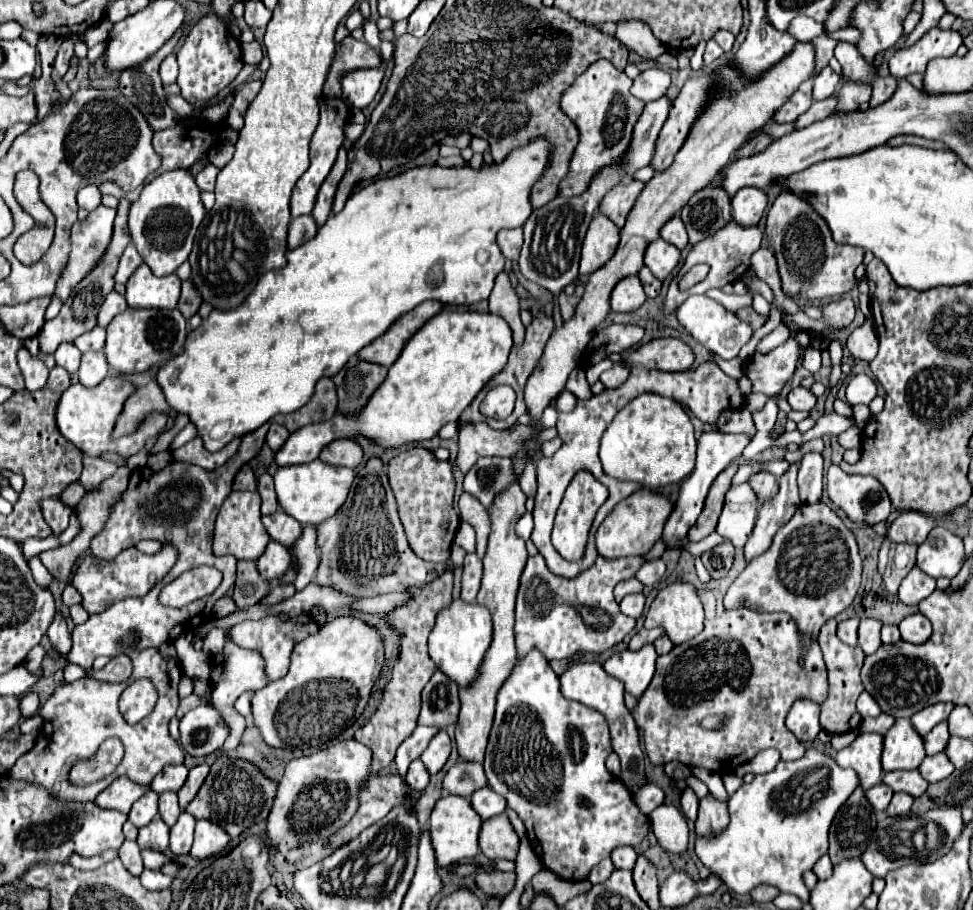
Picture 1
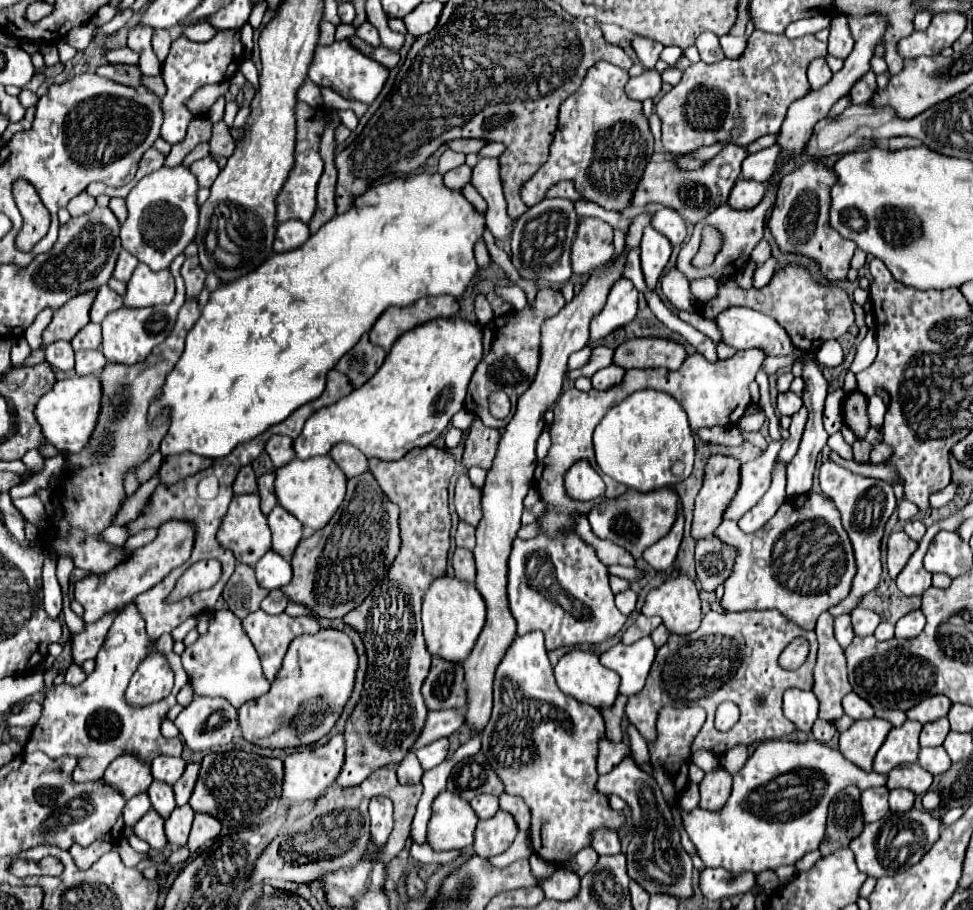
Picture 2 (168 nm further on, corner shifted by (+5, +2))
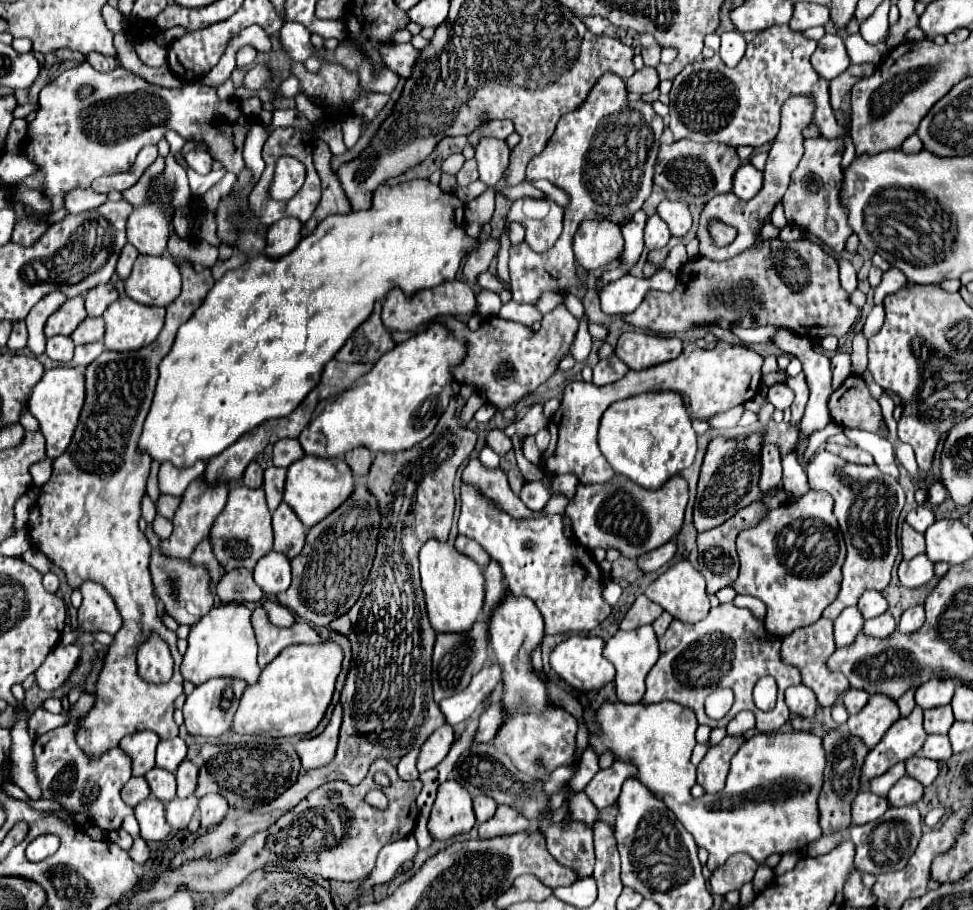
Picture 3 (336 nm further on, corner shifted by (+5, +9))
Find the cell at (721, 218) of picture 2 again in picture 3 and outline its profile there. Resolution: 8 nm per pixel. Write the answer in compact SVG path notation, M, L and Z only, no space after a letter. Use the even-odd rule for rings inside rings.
M793 95L793 97L787 99L787 103L783 103L783 109L781 109L781 129L779 129L779 135L775 137L775 141L773 141L773 145L769 149L769 159L767 159L767 165L765 165L765 183L763 183L763 189L753 199L749 199L749 201L741 201L735 193L723 193L723 195L713 197L703 207L703 213L699 217L699 227L697 227L699 255L701 257L707 257L711 261L727 261L727 259L743 253L745 249L749 249L755 243L755 239L757 239L765 219L771 215L775 205L785 195L791 171L797 167L799 159L803 157L803 141L805 141L803 139L803 129L811 125L813 113L815 113L815 101L809 95ZM709 217L717 217L725 225L735 227L737 229L737 239L731 245L727 245L727 247L715 247L711 243L709 233L707 233L707 219Z

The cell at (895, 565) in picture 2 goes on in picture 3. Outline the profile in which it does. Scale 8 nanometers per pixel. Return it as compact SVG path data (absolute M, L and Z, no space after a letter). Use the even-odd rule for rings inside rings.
M903 523L903 529L901 529L901 553L903 553L903 559L909 561L909 559L913 559L915 555L919 555L923 551L925 551L923 533L917 533L911 525Z

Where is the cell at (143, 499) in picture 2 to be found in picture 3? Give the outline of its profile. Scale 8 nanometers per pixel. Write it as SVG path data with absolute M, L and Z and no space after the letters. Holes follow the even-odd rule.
M160 494L158 501L155 503L157 514L172 520L180 503L180 497Z

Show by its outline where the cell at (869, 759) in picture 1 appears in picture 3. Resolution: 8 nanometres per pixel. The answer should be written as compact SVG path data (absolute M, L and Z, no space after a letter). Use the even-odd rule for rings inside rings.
M873 695L857 715L849 717L847 725L851 735L857 735L867 745L867 749L873 749L897 719L897 703L885 695Z

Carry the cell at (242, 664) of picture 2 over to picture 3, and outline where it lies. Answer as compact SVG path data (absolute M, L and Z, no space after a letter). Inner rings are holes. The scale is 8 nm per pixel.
M225 603L215 607L201 621L191 625L189 631L189 647L183 655L181 675L185 681L193 685L201 685L213 677L225 679L241 679L249 687L259 681L261 669L257 665L257 641L251 627L251 611L245 605Z

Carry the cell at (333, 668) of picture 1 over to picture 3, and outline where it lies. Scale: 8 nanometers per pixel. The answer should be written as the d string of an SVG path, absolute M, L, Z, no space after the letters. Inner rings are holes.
M321 641L315 645L291 645L279 653L259 677L255 687L247 687L233 719L233 729L247 735L293 737L311 733L333 699L335 681L341 673L343 649L335 641Z

